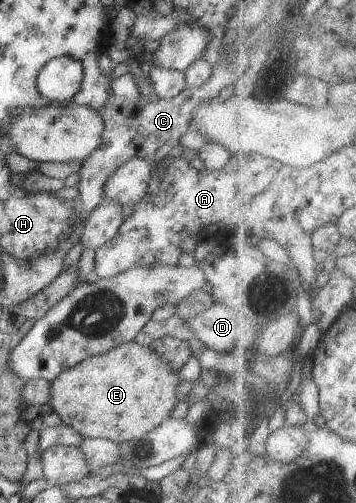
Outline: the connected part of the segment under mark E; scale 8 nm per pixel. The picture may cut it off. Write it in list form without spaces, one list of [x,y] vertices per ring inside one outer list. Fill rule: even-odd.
[[[135,341],[125,342],[63,370],[50,382],[48,404],[64,426],[70,426],[84,438],[101,438],[120,444],[140,438],[170,417],[178,403],[176,387],[180,383],[179,374],[149,346],[140,346]]]

